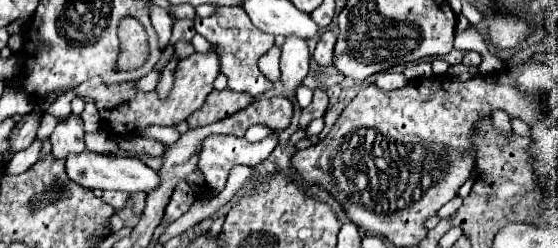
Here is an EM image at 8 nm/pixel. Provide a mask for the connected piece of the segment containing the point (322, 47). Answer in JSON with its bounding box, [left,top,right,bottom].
[313,30,335,66]

